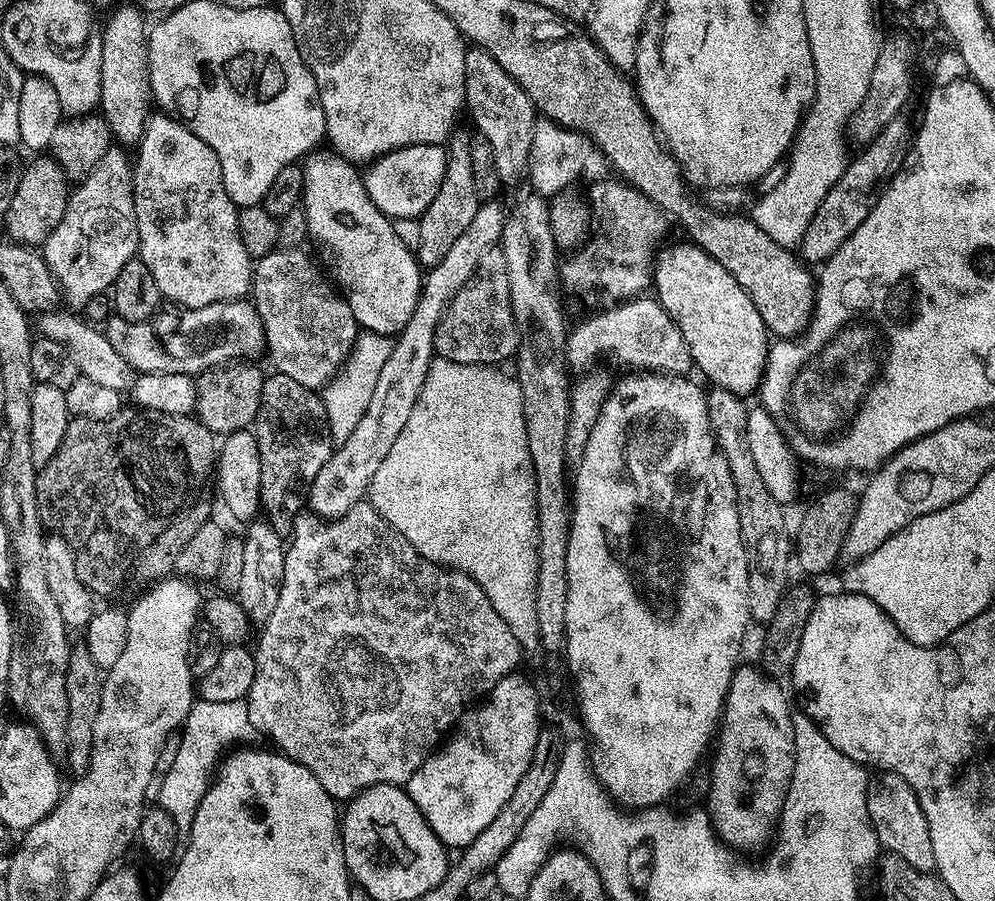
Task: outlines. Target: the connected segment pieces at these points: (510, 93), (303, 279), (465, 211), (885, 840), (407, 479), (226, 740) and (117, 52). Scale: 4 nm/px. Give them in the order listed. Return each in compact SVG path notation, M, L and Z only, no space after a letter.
M469 47L464 53L466 58L466 82L464 83L464 103L467 115L472 115L476 123L475 131L490 142L490 150L494 154L494 166L498 170L501 181L516 180L525 173L528 165L532 128L537 122L538 112L531 98L522 90L522 86L502 68L484 48Z
M284 247L257 259L253 269L252 300L263 320L266 350L275 365L275 371L316 390L323 387L343 365L351 352L353 341L359 335L360 327L343 295L333 286L329 277L320 272L317 264L306 253Z
M464 138L455 140L451 141L452 148L447 149L448 165L446 174L442 178L442 186L438 190L438 194L434 194L434 202L430 202L430 206L421 214L415 225L417 228L414 251L417 261L425 269L438 266L438 262L442 262L442 258L446 258L450 246L454 246L454 241L461 236L462 230L466 230L466 226L470 226L474 214L478 214L482 203L478 190L474 190L474 166L470 166L468 140Z
M881 771L880 776L868 786L868 813L881 849L898 855L920 872L932 872L936 866L934 846L930 846L930 826L926 826L926 814L914 794L914 790L904 779L893 772Z
M448 360L448 388L426 390L422 400L410 410L410 426L402 430L402 438L397 438L394 446L390 446L390 454L386 454L384 464L378 466L378 474L370 481L370 503L379 510L380 517L391 523L395 532L406 538L418 554L422 554L435 564L442 564L446 568L454 568L457 572L465 572L490 598L490 606L498 610L498 614L510 626L514 638L518 638L521 649L525 653L532 652L541 647L542 641L538 630L538 610L536 609L536 584L538 580L538 514L536 513L536 475L528 449L526 438L526 422L524 421L524 399L520 383L515 375L503 372L503 367L490 364L463 364Z
M197 699L193 703L182 725L181 745L178 754L175 756L174 762L171 763L170 770L161 775L158 780L158 788L160 784L159 807L164 808L174 818L174 822L181 830L191 828L194 814L221 763L222 757L220 758L220 755L231 744L238 744L234 746L243 745L240 743L250 739L251 736L254 736L254 729L250 722L248 705L244 700L206 702Z
M135 6L117 7L109 16L112 17L108 25L104 24L102 28L101 98L98 108L110 126L113 137L121 145L136 146L140 143L154 108L148 65L149 29L146 24L144 28L145 13Z

